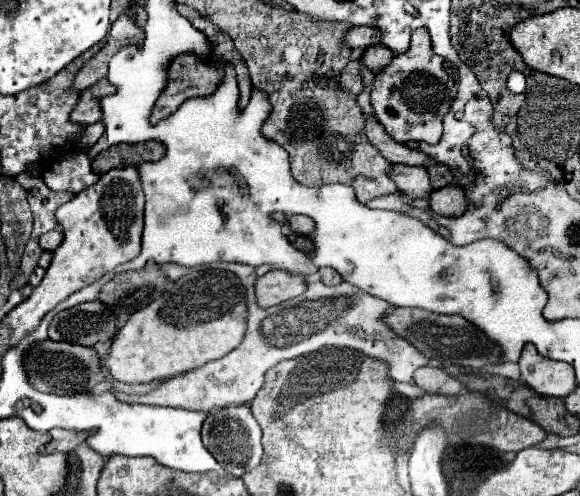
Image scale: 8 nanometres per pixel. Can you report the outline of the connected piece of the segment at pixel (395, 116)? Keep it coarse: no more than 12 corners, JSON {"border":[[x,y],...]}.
{"border":[[419,28],[375,74],[371,106],[399,144],[437,144],[453,70]]}

